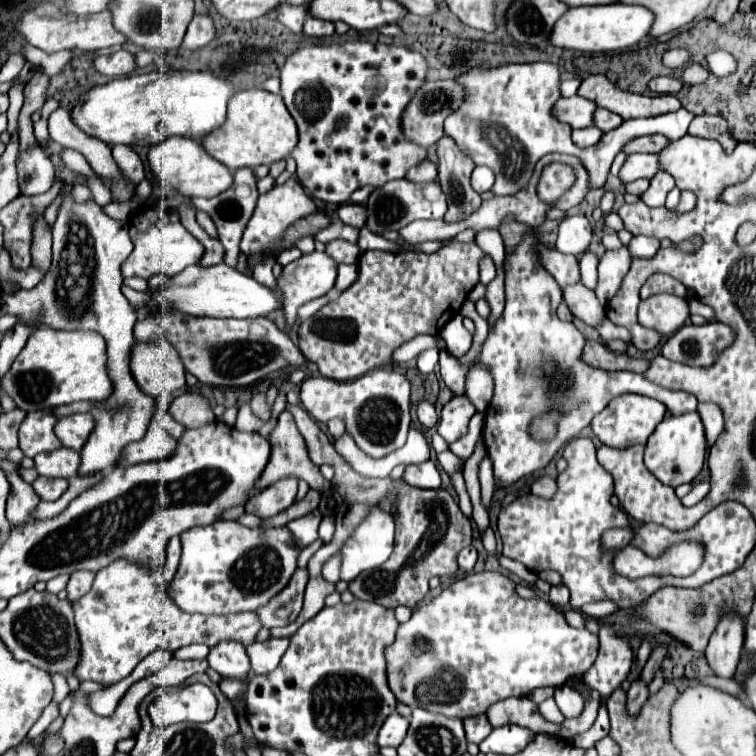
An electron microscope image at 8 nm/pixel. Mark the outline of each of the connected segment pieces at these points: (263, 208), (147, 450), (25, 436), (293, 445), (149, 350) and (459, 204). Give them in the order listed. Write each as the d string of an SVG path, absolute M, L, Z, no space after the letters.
M289 178L285 184L273 186L269 192L259 196L257 208L243 232L241 244L239 244L241 252L247 256L253 252L271 252L275 248L275 244L279 242L281 234L289 228L289 224L311 214L311 212L315 212L315 202L305 194L305 190L297 178Z
M155 416L149 424L145 438L139 442L131 442L127 446L127 450L123 452L123 464L129 466L129 464L139 464L139 462L165 460L167 456L175 452L175 444L177 440L171 438L167 430L163 436L163 426L157 424L157 416Z
M51 410L29 412L19 428L19 448L25 456L33 458L41 452L61 448L61 440L55 436L55 416Z
M281 412L281 414L279 414L277 428L271 432L269 442L271 442L271 460L269 460L269 464L267 464L267 468L265 468L265 472L263 472L263 476L261 476L261 480L257 482L255 492L267 488L269 484L273 484L273 482L277 482L277 480L281 480L281 478L285 478L285 476L291 476L291 474L299 476L301 480L305 480L311 488L315 488L315 490L319 490L319 492L325 492L325 490L331 488L331 482L327 482L327 480L321 476L319 468L309 460L305 440L303 440L301 432L297 430L291 412Z
M155 340L155 344L135 342L129 370L137 386L149 396L159 396L165 390L175 392L185 386L183 362L167 340Z
M443 136L439 140L437 156L437 178L447 196L449 206L445 220L461 220L469 216L473 210L477 210L481 204L481 196L469 184L475 164L465 152L459 150L459 146L449 136Z

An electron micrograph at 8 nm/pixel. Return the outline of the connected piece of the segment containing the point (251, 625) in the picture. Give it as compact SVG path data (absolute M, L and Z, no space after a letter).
M125 560L97 572L93 588L79 604L73 604L75 626L81 640L81 656L73 674L83 680L93 680L105 688L117 684L133 672L133 668L157 648L175 652L187 644L219 644L223 640L253 644L257 632L263 628L255 612L231 616L201 616L187 614L175 606L167 594L169 580L163 574L151 574Z

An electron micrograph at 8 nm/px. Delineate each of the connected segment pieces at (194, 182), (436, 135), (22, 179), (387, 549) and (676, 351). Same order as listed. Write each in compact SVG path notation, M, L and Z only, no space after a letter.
M173 136L163 140L163 144L155 144L151 146L149 154L147 154L151 172L155 174L155 180L161 188L171 186L177 194L185 196L185 198L213 198L219 196L221 192L225 192L227 188L231 188L233 184L233 172L227 170L221 162L217 162L215 158L211 158L197 140L191 138L181 138L181 136Z
M441 80L441 82L425 82L419 92L411 98L411 104L403 110L403 136L407 140L429 148L437 144L437 140L443 136L443 122L445 118L463 102L463 88L455 84L453 80Z
M29 146L17 154L17 178L23 196L47 192L55 180L55 166L41 146Z
M373 508L339 550L343 554L341 580L351 582L361 572L381 566L393 552L393 532L393 518L379 508Z
M707 322L703 326L685 324L667 338L661 352L673 362L707 368L715 364L719 354L735 340L735 330L723 322Z

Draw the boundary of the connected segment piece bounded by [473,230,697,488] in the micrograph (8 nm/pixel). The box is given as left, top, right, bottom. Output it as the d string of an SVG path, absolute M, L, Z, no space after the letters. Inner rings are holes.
M535 230L525 234L513 252L505 252L505 310L497 318L481 354L473 362L487 364L495 380L495 394L489 404L489 414L485 414L483 444L487 456L491 456L493 478L499 488L507 488L521 478L543 470L559 448L577 438L579 432L619 394L633 392L661 400L673 416L697 410L697 398L689 392L661 388L635 372L609 374L589 368L579 360L583 334L579 334L571 322L561 322L555 314L563 300L561 288L539 260L537 244L533 242L535 234ZM573 404L575 416L565 416L561 420L561 432L557 432L551 448L539 448L527 432L531 420L553 406L571 408Z

